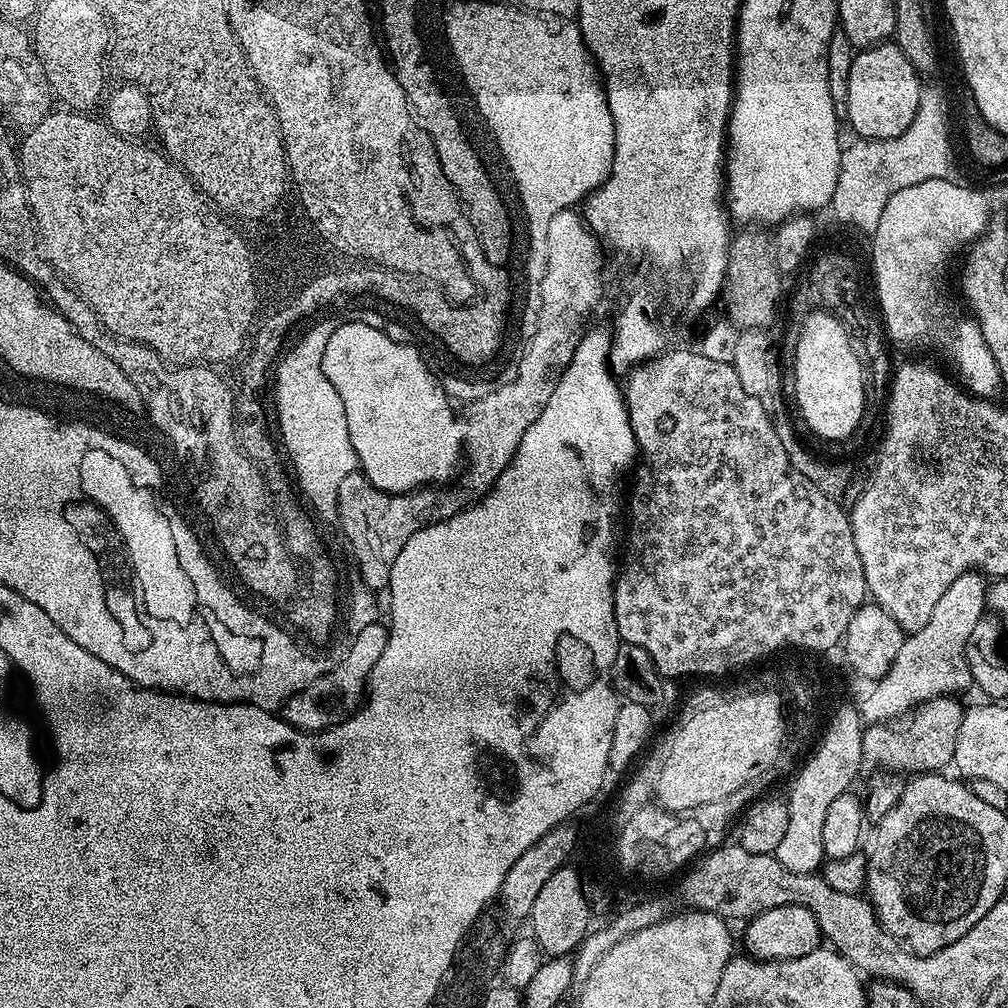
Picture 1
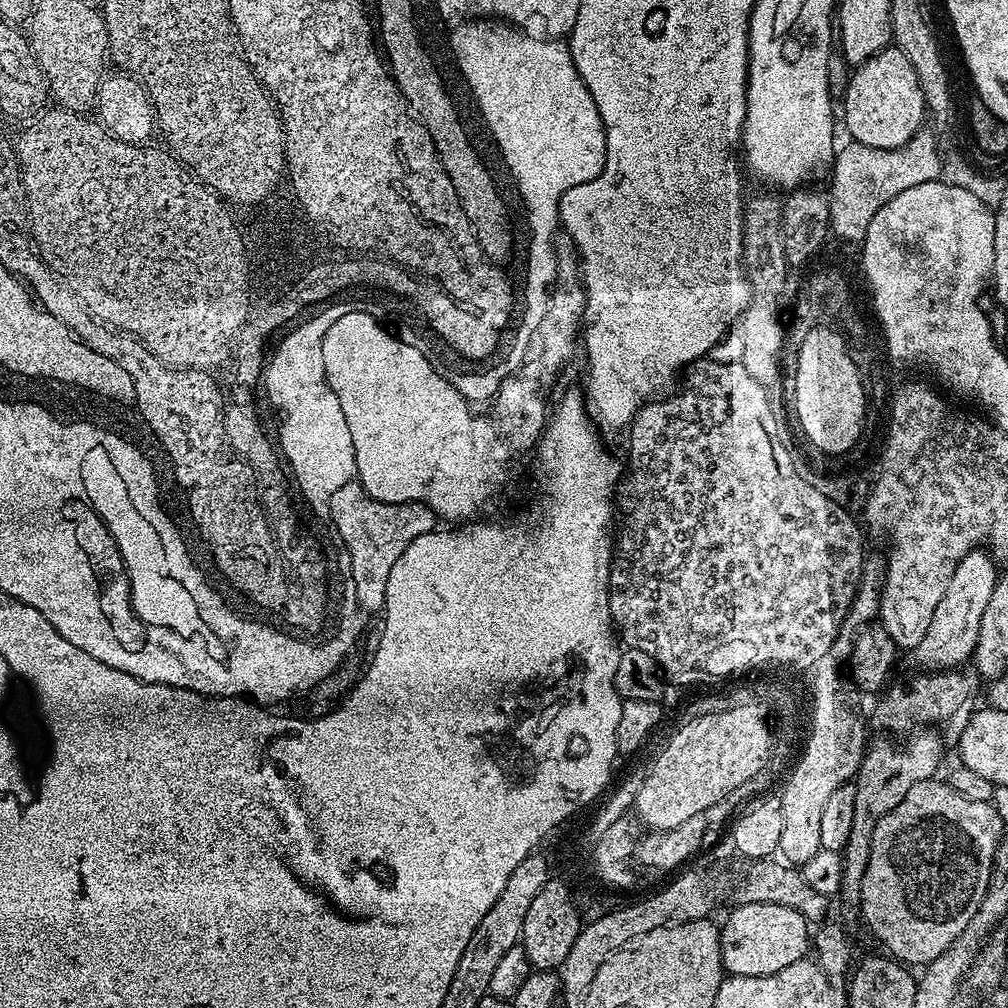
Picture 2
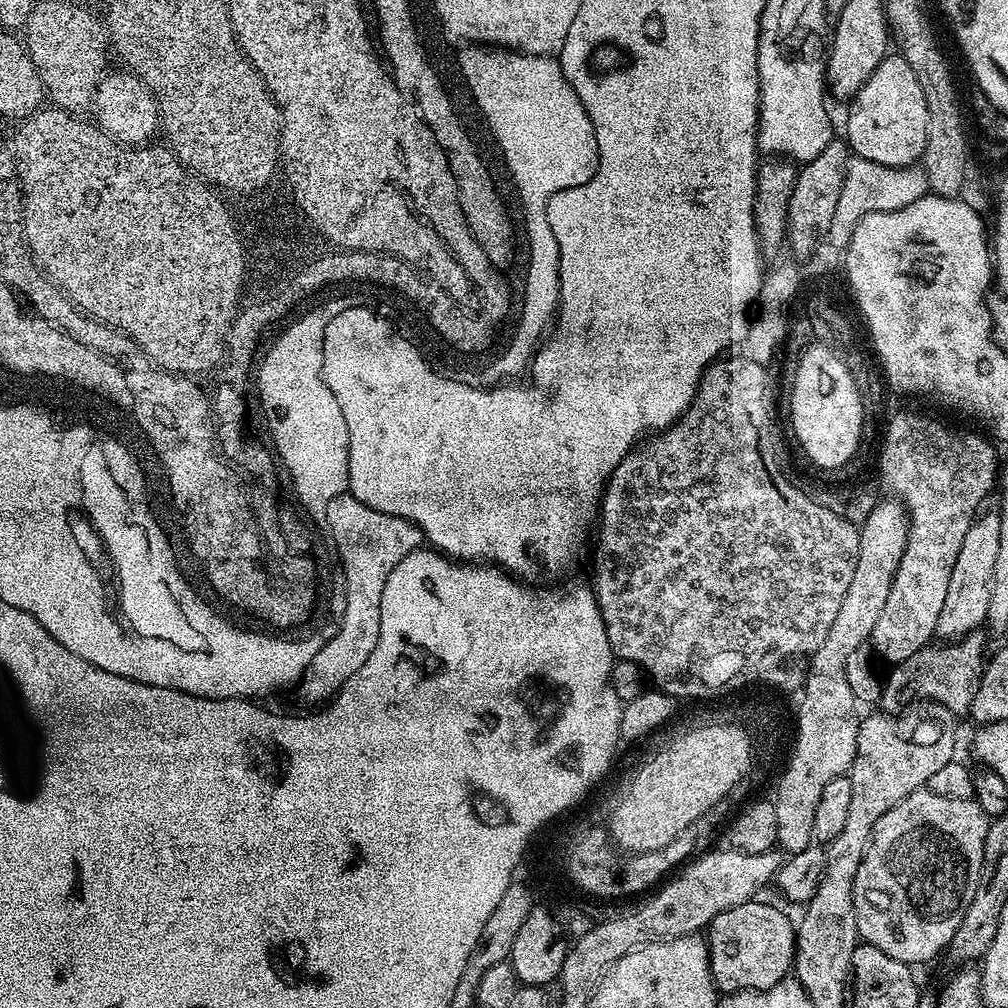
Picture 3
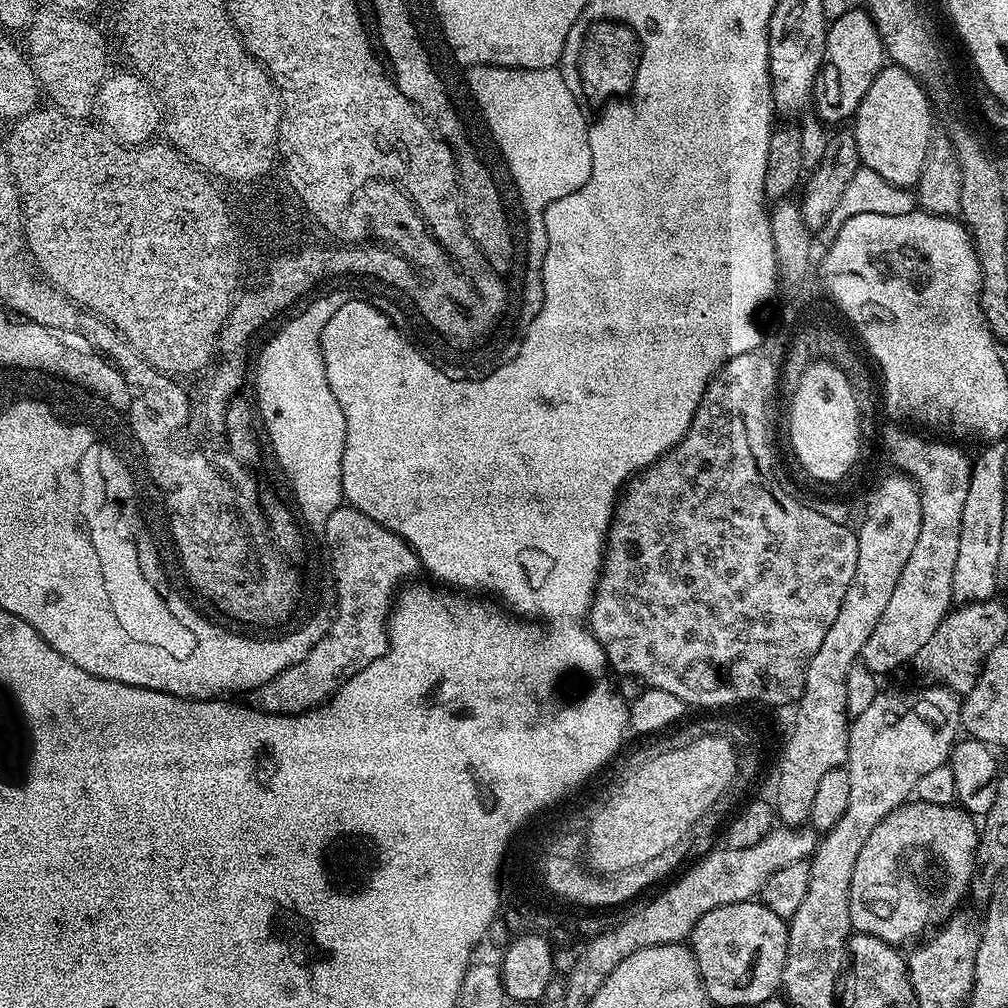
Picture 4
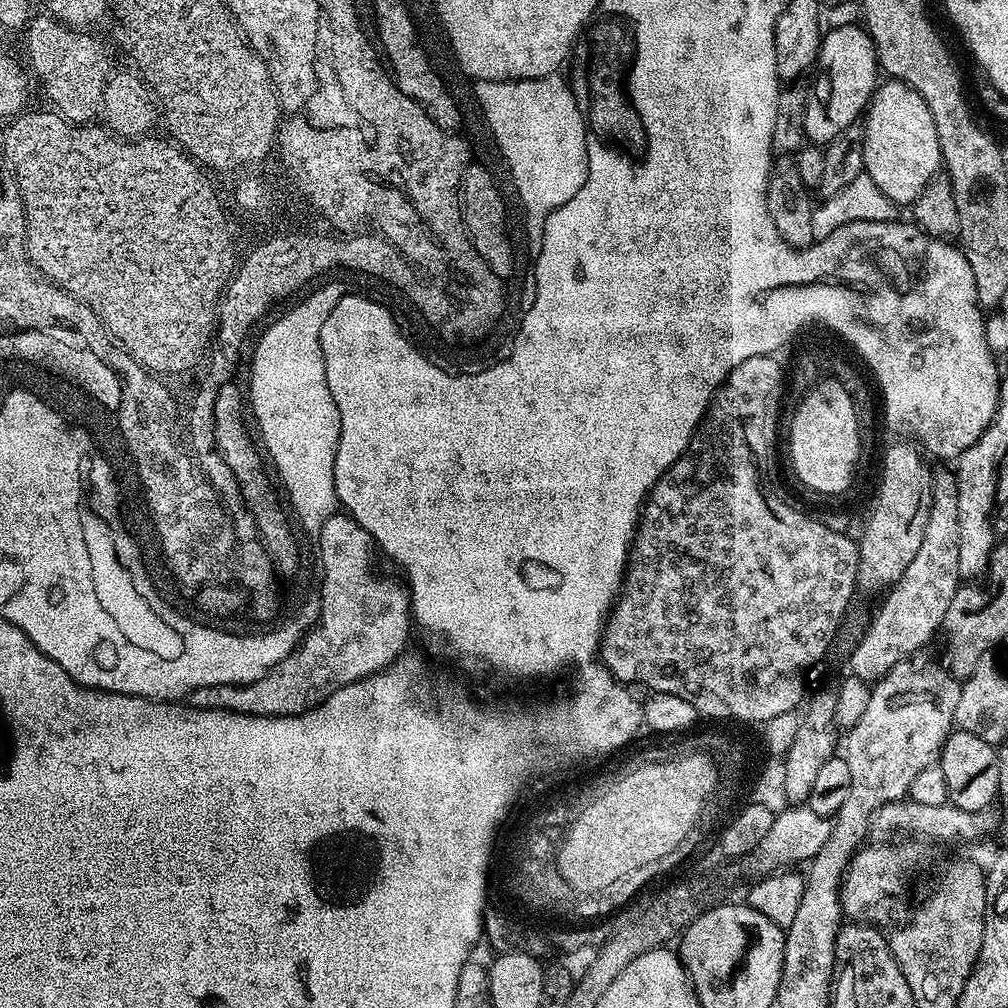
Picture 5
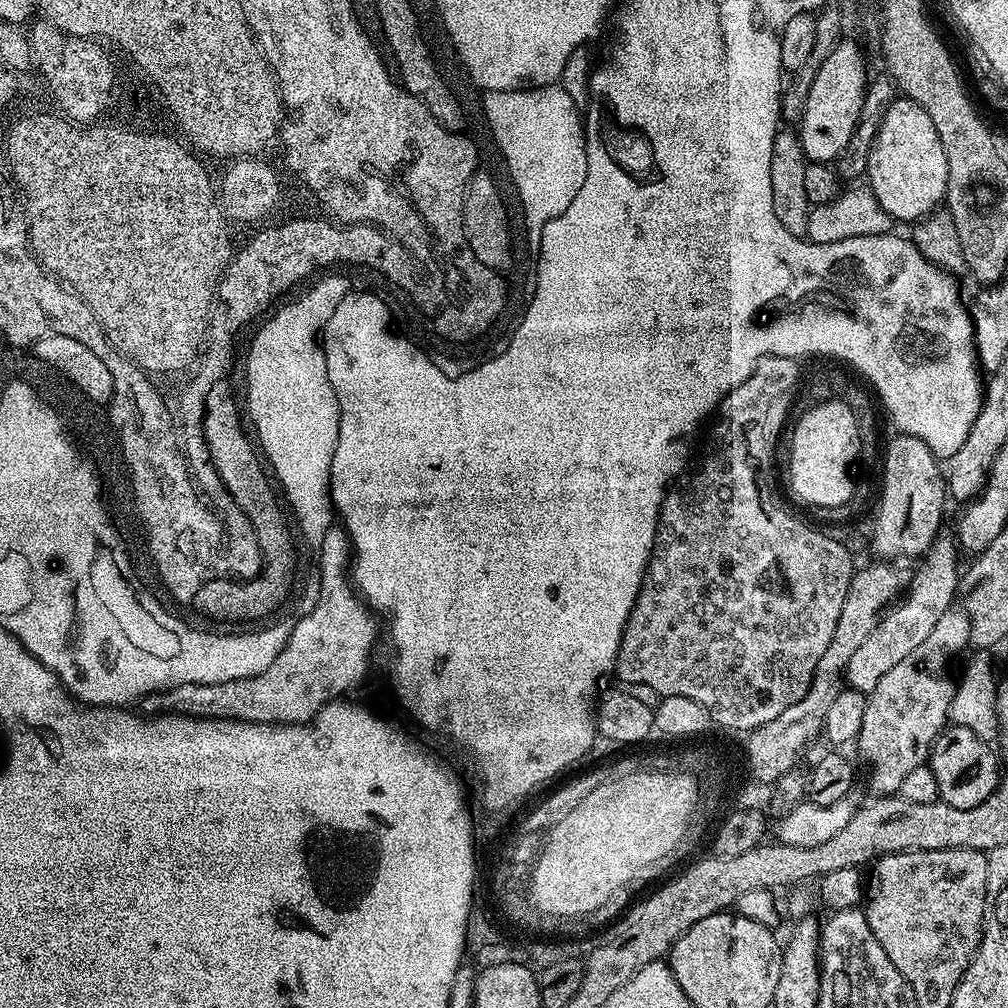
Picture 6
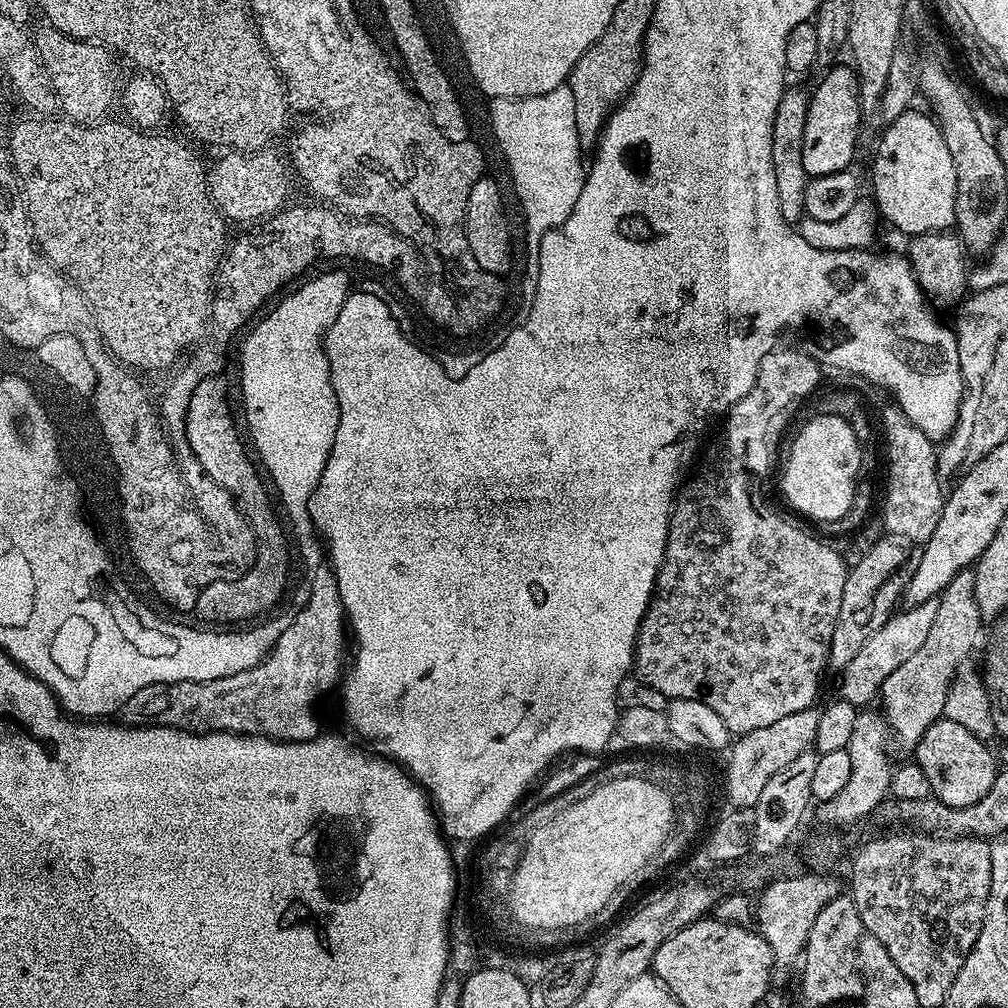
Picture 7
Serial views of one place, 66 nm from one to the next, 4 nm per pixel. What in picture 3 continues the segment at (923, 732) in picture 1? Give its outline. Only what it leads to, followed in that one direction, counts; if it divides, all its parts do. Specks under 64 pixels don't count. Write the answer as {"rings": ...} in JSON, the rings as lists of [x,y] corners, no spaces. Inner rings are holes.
{"rings":[[[977,630],[961,640],[927,644],[918,650],[918,654],[910,654],[910,658],[891,665],[887,669],[888,681],[879,693],[879,703],[884,703],[883,711],[895,714],[917,702],[931,702],[946,706],[946,710],[950,710],[957,718],[967,717],[972,710],[974,694],[978,694],[986,663],[982,633]]]}

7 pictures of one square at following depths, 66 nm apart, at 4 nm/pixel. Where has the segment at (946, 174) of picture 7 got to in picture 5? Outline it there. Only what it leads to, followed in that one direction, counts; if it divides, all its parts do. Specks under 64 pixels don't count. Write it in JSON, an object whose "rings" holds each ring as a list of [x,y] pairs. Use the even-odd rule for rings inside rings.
{"rings":[[[888,78],[872,95],[862,123],[865,173],[874,178],[874,186],[878,186],[897,206],[915,204],[929,182],[937,179],[942,168],[938,130],[930,106],[922,102],[922,94],[906,81]]]}

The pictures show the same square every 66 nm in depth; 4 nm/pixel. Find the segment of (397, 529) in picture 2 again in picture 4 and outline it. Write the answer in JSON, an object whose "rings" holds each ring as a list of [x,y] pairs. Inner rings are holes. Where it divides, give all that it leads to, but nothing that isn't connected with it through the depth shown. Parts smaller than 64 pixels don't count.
{"rings":[[[351,506],[336,508],[326,518],[325,542],[335,584],[331,628],[304,660],[255,690],[254,704],[261,712],[279,712],[281,716],[309,712],[330,699],[354,674],[366,670],[374,658],[382,658],[388,649],[388,617],[402,584],[400,579],[418,568],[411,544]]]}

